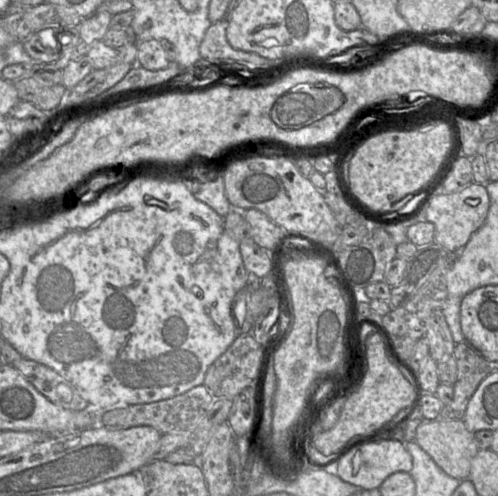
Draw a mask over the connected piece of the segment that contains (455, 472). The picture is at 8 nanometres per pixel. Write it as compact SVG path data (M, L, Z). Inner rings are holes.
M463 420L422 421L415 442L446 474L458 480L468 479L471 460L479 448Z

